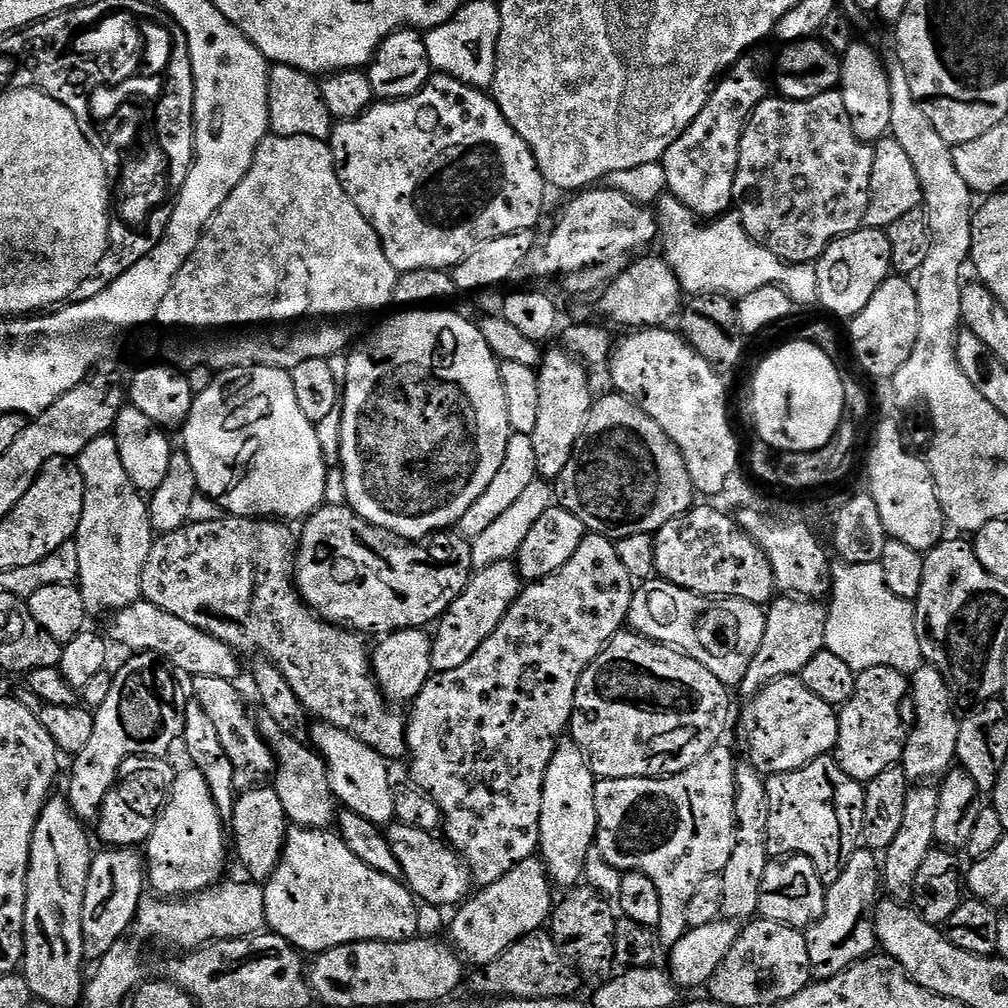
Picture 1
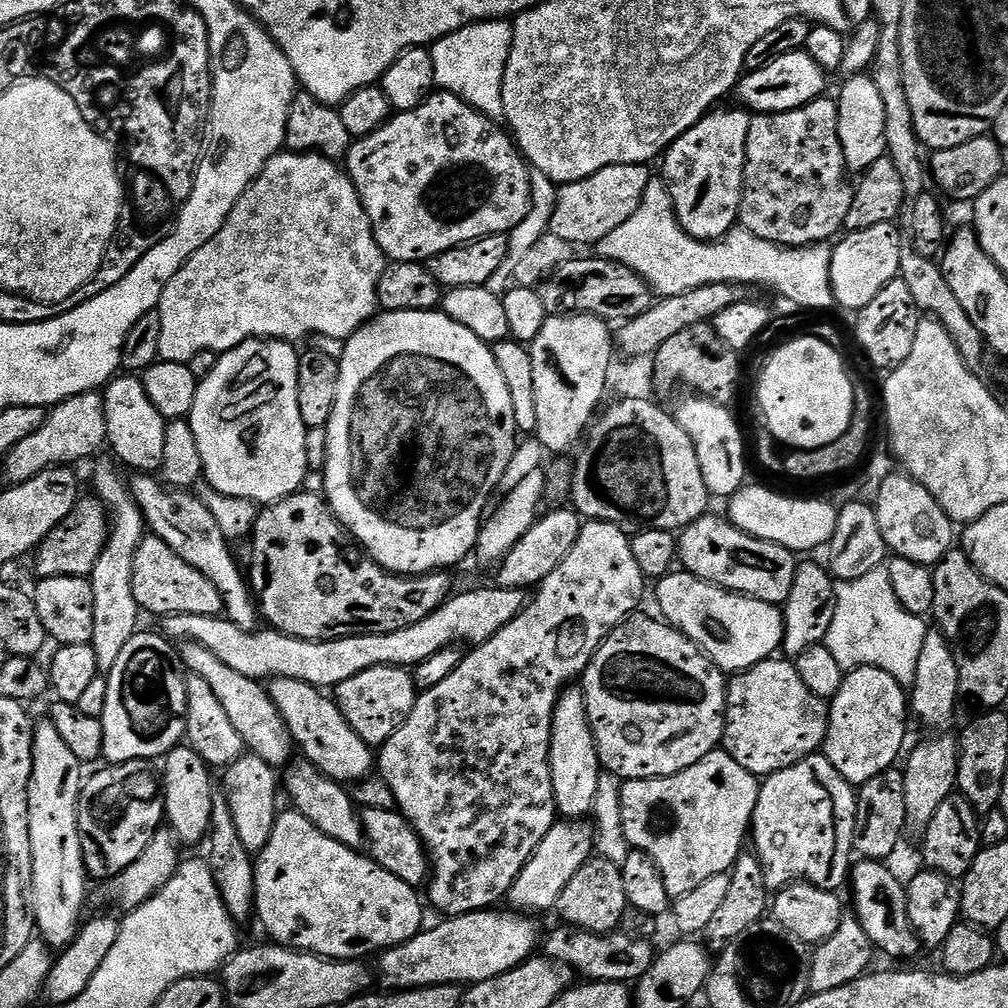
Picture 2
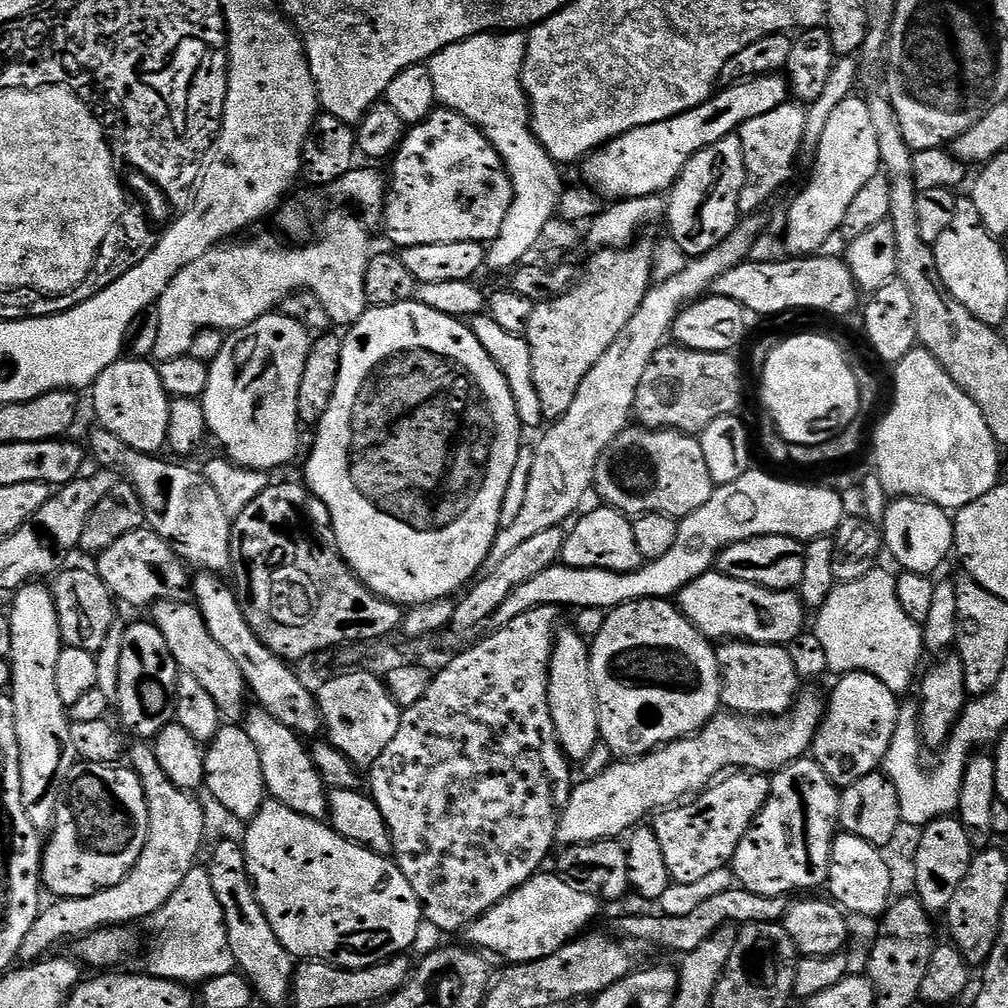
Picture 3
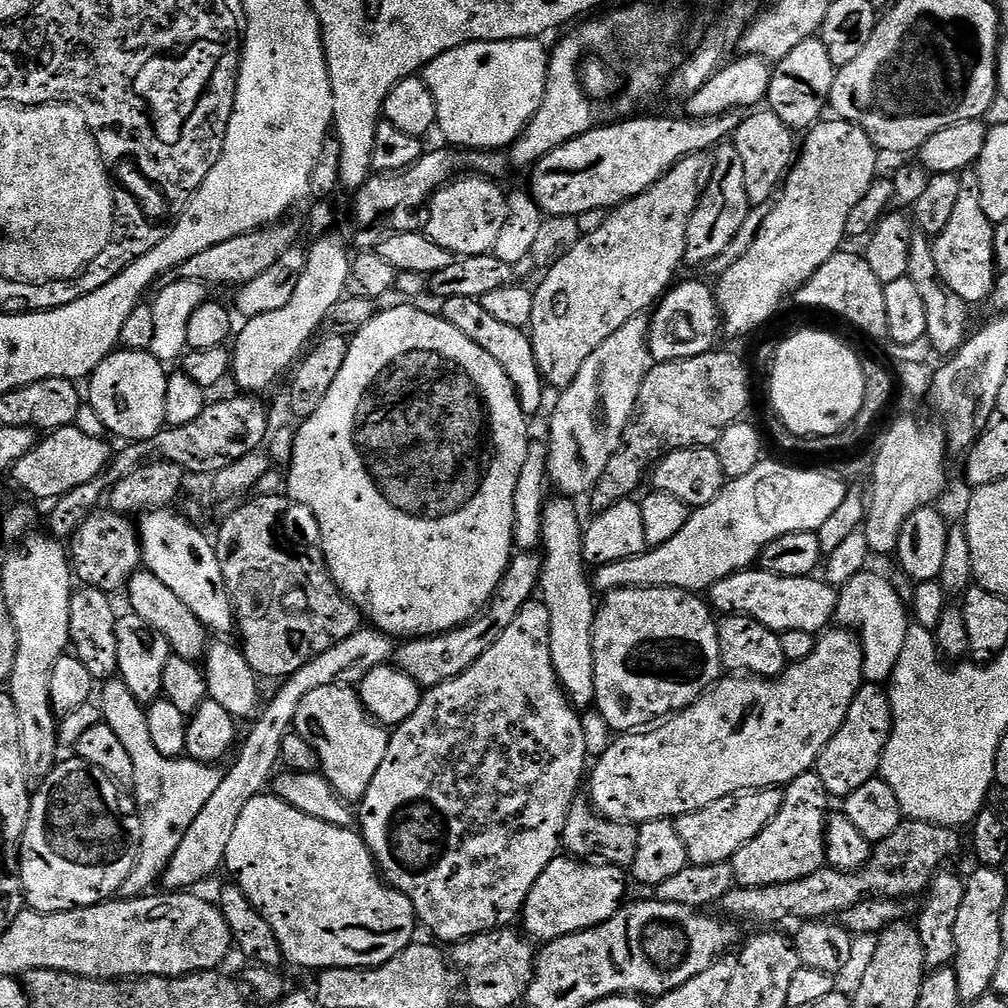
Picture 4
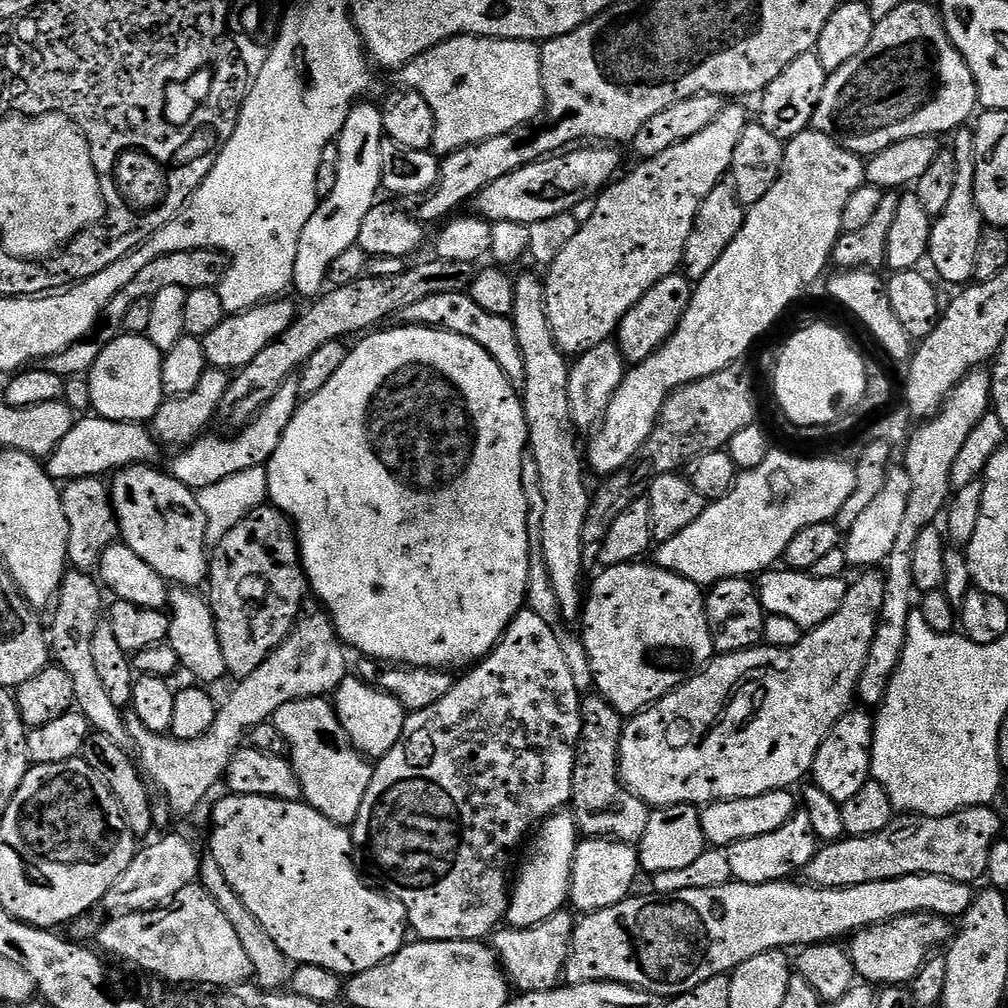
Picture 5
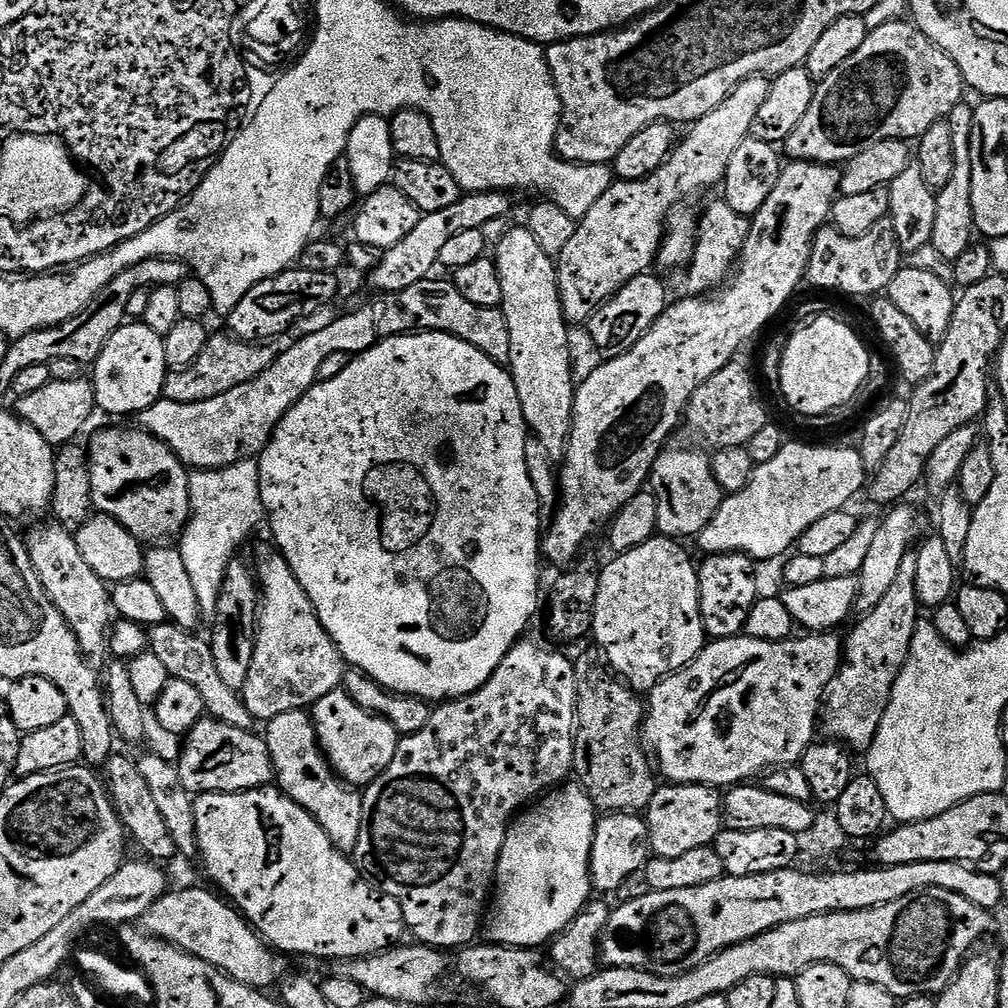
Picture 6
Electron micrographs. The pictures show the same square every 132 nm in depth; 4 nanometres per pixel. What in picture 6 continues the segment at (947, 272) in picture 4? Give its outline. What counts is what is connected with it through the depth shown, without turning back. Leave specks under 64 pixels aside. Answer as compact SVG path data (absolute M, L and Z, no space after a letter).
M961 102L952 113L948 115L948 125L954 137L954 171L950 182L936 192L936 213L934 214L934 234L932 235L931 251L936 251L945 262L957 260L974 243L976 223L974 210L970 202L972 193L972 153L974 151L974 125L976 113L973 105Z

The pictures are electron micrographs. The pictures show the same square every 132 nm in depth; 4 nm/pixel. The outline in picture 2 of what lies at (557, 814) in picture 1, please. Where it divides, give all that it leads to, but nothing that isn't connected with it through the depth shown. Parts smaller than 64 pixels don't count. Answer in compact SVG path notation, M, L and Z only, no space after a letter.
M569 686L561 692L554 706L550 746L550 774L554 782L556 811L561 817L584 818L592 812L601 771L594 734L588 721L583 687Z

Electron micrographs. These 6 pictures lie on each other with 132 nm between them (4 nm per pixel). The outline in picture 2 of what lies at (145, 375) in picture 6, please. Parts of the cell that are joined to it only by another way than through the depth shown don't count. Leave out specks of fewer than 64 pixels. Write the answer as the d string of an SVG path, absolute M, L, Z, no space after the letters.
M136 374L117 375L103 389L102 395L108 423L106 444L109 449L112 447L111 455L125 469L133 468L131 470L133 473L159 473L166 450L166 422L162 414L154 410L154 402L150 402L150 397L146 394L143 379Z

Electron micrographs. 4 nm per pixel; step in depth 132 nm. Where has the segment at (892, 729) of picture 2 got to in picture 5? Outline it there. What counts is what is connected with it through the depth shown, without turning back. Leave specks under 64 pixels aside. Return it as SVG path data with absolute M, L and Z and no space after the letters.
M849 710L839 722L837 722L830 734L822 742L818 754L812 763L810 773L811 783L834 798L836 804L842 805L850 802L866 782L873 779L872 775L872 732L874 720L871 715L864 712Z

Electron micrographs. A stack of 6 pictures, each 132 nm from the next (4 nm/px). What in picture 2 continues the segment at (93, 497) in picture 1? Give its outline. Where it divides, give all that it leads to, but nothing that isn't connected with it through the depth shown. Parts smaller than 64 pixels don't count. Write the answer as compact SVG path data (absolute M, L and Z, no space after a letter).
M111 459L108 460L102 461L92 472L92 484L96 487L94 495L108 505L110 531L90 577L94 590L94 634L91 645L94 658L98 658L100 672L104 674L110 671L114 662L118 662L118 654L122 654L126 642L130 642L130 638L134 638L141 627L142 609L134 598L134 556L138 554L138 546L146 535L144 515L132 499L126 476L124 480L125 473Z

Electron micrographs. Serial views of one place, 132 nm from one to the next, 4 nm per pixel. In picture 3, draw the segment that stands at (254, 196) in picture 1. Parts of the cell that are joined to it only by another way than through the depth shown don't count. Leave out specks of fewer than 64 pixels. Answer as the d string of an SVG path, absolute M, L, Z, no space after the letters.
M338 212L330 217L324 237L313 244L267 248L264 244L225 242L190 262L190 266L182 269L170 286L166 286L155 305L159 333L153 357L163 362L187 356L190 346L194 346L194 338L202 330L218 328L227 334L244 328L279 309L287 296L300 292L309 291L315 295L333 325L355 324L370 307L366 298L366 266L374 255L374 247L368 241L365 221L348 212Z

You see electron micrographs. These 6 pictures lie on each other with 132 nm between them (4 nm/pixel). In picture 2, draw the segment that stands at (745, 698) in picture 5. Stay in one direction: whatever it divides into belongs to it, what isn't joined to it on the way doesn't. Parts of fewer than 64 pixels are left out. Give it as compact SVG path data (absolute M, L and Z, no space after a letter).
M560 818L556 824L538 842L538 850L522 866L522 874L514 882L514 886L507 894L506 900L515 911L525 914L537 914L536 912L552 912L556 907L558 898L562 898L562 890L582 870L582 866L593 855L594 852L594 828L591 823L580 818Z

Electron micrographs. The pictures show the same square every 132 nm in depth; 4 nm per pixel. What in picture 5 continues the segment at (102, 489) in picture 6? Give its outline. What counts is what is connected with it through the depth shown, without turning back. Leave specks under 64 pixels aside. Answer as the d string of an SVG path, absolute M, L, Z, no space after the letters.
M156 466L121 468L111 477L112 508L116 511L117 522L120 523L120 536L123 543L134 550L134 554L138 554L138 558L149 564L165 582L193 590L199 589L205 583L210 567L206 514L202 512L199 498L193 489L178 482L167 471L159 472L152 467Z

